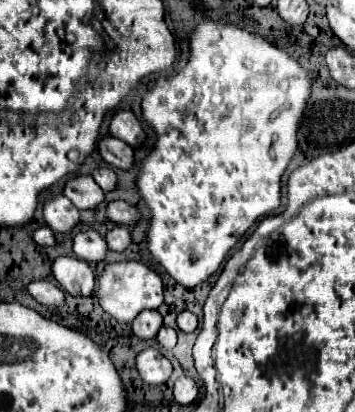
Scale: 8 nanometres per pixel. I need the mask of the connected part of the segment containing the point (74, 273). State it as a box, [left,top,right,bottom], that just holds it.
[52,257,96,297]

